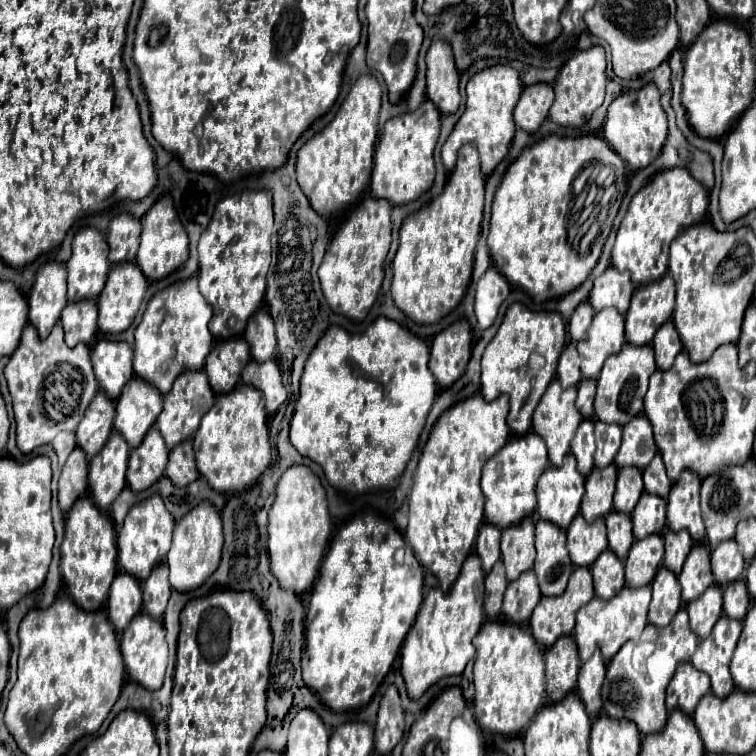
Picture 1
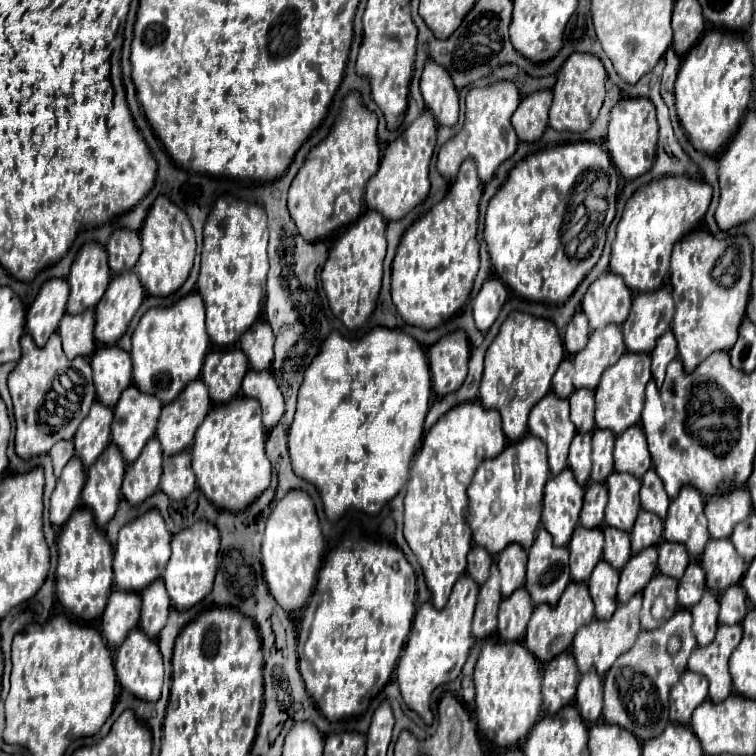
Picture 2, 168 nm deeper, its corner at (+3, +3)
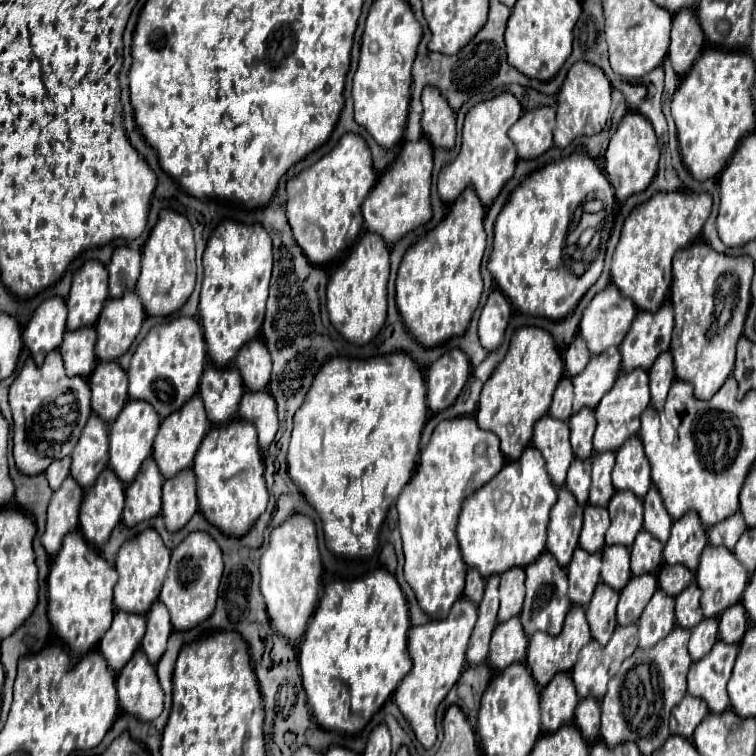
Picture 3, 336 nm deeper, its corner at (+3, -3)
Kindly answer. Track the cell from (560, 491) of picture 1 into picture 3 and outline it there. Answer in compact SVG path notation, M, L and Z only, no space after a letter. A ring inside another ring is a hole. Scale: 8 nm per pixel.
M566 486L558 490L558 500L550 512L548 542L546 548L556 556L560 566L568 566L574 548L578 546L578 534L582 528L582 506L576 506L576 498Z

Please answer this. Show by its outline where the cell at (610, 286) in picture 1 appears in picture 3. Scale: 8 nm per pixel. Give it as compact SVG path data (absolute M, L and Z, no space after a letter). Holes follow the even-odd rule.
M608 284L602 292L598 292L590 304L586 306L582 320L580 320L580 336L586 340L588 350L592 354L600 354L604 350L608 350L610 346L620 346L624 334L628 332L628 326L632 324L632 318L636 316L636 306L630 298L622 296L620 290L614 284Z

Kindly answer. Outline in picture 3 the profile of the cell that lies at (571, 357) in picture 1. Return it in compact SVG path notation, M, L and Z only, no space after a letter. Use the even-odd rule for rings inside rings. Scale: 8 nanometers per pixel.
M564 376L554 392L554 398L552 398L552 404L550 404L550 410L548 414L552 418L560 418L560 420L568 420L572 416L572 380L570 376Z

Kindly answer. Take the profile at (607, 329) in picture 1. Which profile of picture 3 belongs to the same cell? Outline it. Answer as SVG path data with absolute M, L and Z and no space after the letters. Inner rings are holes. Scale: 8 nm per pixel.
M618 346L608 348L604 354L590 358L584 372L572 378L574 382L574 412L580 408L596 408L600 398L612 388L612 382L620 374L620 350Z

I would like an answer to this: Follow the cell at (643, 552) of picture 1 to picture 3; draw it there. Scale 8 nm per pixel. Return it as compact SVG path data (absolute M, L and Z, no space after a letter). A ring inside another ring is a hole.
M654 574L632 576L620 592L620 602L618 602L618 612L616 612L618 624L620 626L634 624L640 618L644 606L648 604L648 600L652 598L654 592L656 592L656 576Z

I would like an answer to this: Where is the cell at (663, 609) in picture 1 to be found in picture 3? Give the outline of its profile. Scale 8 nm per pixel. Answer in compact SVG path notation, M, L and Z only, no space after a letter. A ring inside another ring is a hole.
M658 588L638 620L640 648L648 650L656 646L662 638L666 638L666 634L670 634L674 624L674 598Z

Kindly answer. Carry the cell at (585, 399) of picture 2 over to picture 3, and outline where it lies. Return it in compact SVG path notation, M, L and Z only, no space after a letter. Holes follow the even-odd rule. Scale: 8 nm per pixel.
M582 408L580 412L572 414L572 418L568 420L570 424L570 442L572 442L572 450L578 458L590 458L592 456L592 436L594 436L594 428L596 428L596 418L594 418L594 410L592 408Z

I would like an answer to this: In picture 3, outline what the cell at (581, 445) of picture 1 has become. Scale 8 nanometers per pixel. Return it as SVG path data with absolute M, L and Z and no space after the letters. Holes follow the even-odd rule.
M576 458L568 470L566 488L576 496L580 506L588 504L588 490L590 490L590 474L592 474L592 462L590 458L580 460Z

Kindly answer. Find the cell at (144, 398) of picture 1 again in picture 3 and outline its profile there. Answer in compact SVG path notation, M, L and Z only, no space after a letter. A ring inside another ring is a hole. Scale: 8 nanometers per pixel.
M128 400L120 416L110 424L110 466L116 470L118 478L128 484L136 476L140 464L152 454L152 444L160 428L160 416L148 402Z

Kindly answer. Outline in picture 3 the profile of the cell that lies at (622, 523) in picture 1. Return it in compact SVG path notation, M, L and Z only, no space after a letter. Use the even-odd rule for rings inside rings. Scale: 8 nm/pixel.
M624 546L602 548L602 582L614 590L622 590L630 580L630 550Z

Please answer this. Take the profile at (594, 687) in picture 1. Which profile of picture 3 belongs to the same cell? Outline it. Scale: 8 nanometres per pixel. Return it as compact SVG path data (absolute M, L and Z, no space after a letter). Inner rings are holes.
M594 696L582 698L576 706L574 722L588 742L596 742L600 734L600 702Z

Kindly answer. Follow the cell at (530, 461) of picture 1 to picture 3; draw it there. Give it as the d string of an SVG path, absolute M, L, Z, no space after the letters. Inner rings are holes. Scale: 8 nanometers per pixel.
M530 444L518 460L508 462L462 504L456 536L464 562L470 568L478 568L484 578L514 566L528 566L546 548L548 514L554 504L556 486L548 478L544 456Z

